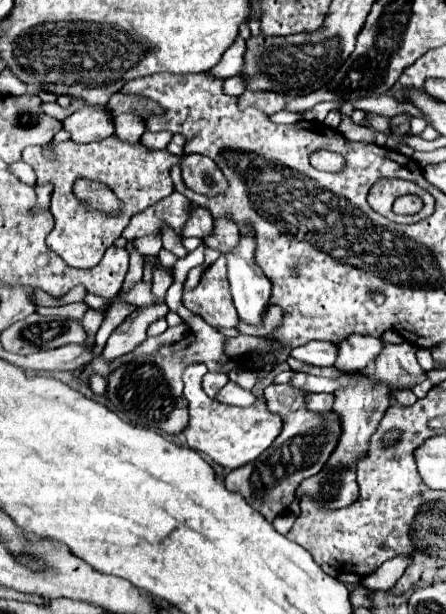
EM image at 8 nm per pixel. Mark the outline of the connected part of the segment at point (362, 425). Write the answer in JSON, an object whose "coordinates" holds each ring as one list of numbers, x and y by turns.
{"coordinates":[[288,358,288,366,294,372,304,372,304,374,310,374,310,376,322,376,322,378,332,378,332,380,336,380,340,376,354,376,356,378,356,386,334,390,334,412,338,412,340,420,342,420,342,436,340,436,338,448,334,450,334,454,326,462,326,468,322,472,318,472,316,476,306,478,306,482,302,482,296,490,298,498,302,498,302,494,310,494,318,504,322,504,326,508,350,506,358,498,356,460,366,452,370,436,374,434,378,422,382,420,382,414,388,410,388,406,392,402,390,386,374,380,372,376,368,376,364,372,342,372,336,366,328,366,328,368,308,366,308,364,302,364,294,358]]}

